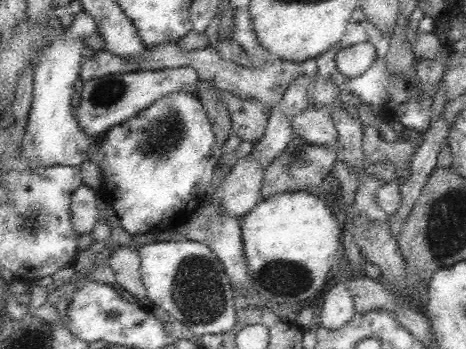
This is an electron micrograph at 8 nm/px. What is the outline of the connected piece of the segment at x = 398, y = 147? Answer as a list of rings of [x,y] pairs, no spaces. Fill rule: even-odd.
[[[363,126],[362,152],[369,163],[388,161],[396,165],[396,170],[403,175],[406,162],[416,152],[417,146],[409,137],[403,137],[395,142],[387,142],[381,137],[378,128]]]

